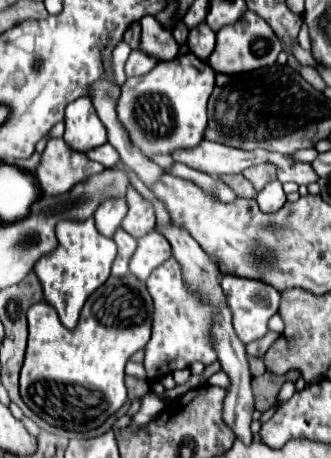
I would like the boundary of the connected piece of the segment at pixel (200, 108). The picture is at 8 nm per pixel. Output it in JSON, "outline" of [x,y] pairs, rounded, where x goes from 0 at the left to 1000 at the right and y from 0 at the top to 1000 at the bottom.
{"outline":[[[583,116],[535,120],[517,133],[480,133],[444,164],[390,168],[366,186],[366,207],[353,221],[360,269],[384,282],[396,312],[450,347],[468,338],[517,338],[535,325],[577,325],[613,308],[625,282],[625,216],[644,199],[644,186],[650,155]]]}

